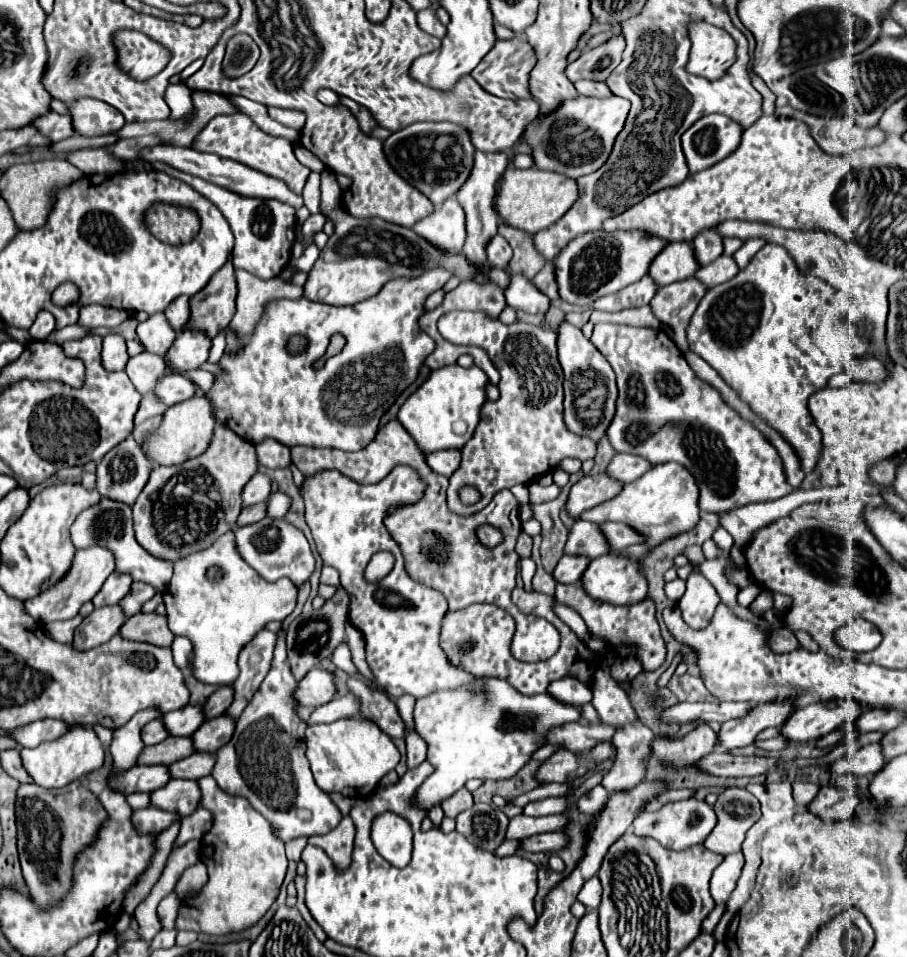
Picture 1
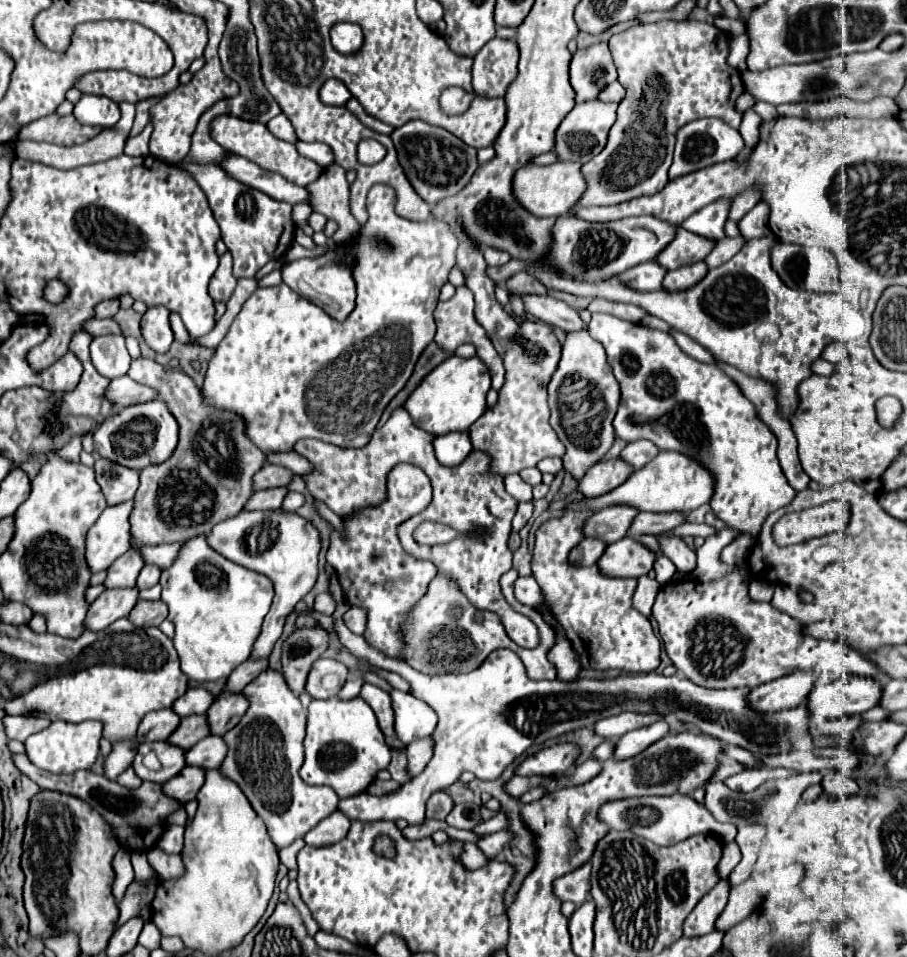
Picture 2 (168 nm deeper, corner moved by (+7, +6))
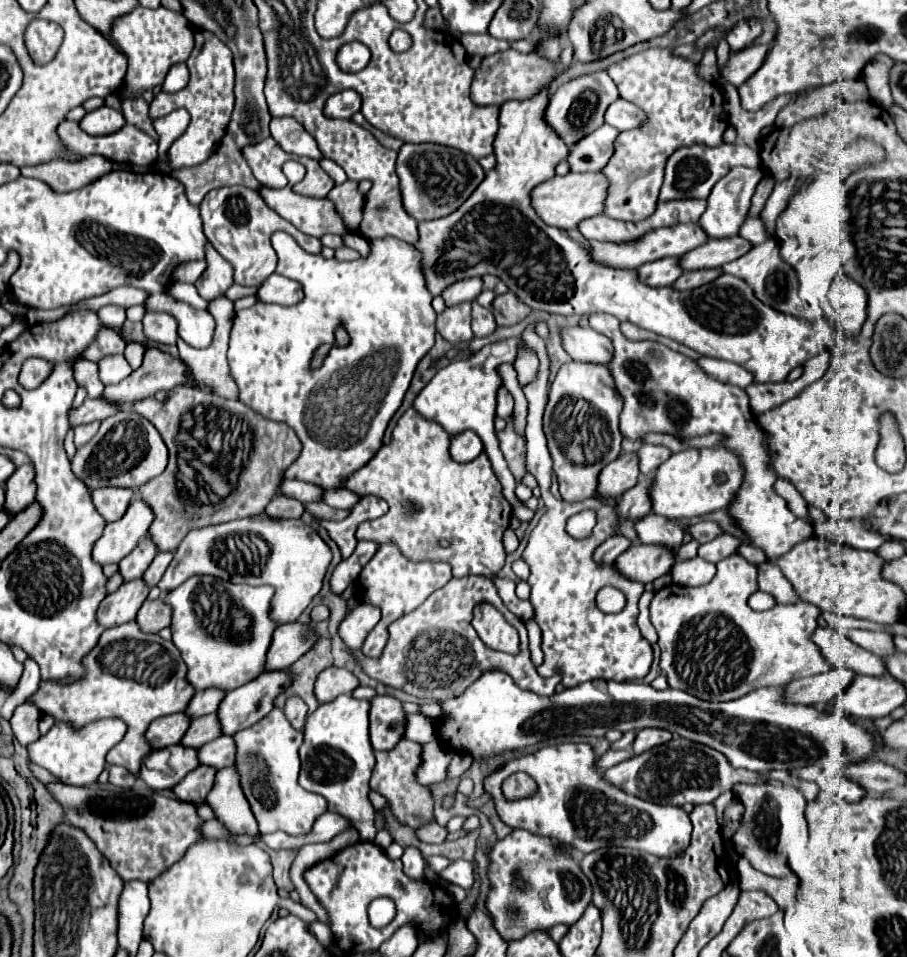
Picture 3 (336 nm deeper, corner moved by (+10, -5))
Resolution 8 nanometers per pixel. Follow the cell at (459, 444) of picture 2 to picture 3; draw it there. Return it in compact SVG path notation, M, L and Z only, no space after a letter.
M460 432L458 436L452 436L450 454L456 462L470 462L482 452L482 440L476 432Z

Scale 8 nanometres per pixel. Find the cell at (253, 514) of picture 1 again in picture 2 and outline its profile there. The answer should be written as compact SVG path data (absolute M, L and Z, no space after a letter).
M277 487L277 489L263 489L253 493L253 497L245 503L245 509L249 511L277 511L281 507L283 497L287 495L285 487Z

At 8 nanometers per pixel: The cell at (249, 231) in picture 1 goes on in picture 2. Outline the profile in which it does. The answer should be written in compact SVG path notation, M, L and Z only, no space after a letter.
M187 161L177 163L179 169L193 175L203 193L209 199L213 215L221 227L221 239L233 255L233 275L235 277L255 277L255 273L273 259L283 259L289 245L293 243L295 223L291 219L291 205L285 201L275 201L269 195L251 189L235 179L231 179L217 165L193 165Z

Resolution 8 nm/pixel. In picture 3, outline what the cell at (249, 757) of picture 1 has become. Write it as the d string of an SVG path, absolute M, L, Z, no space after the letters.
M274 708L258 724L240 730L234 740L238 746L236 768L240 774L242 790L258 820L260 834L272 834L276 830L282 830L290 836L308 834L314 820L326 812L326 800L318 794L306 792L298 784L298 748L302 744L302 732L292 728L280 708Z

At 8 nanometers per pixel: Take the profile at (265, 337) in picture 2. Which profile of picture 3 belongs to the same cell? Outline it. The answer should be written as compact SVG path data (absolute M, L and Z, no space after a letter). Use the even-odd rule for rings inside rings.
M276 232L272 246L278 254L275 272L292 280L298 280L304 290L298 306L278 304L254 304L246 310L236 312L234 326L228 342L228 362L232 376L240 390L240 400L254 412L286 422L298 434L302 442L300 458L286 470L286 478L306 480L330 490L344 486L354 470L366 466L370 458L382 446L384 432L390 418L402 404L402 398L410 386L416 364L434 346L436 334L436 312L432 310L432 294L426 288L420 260L422 254L398 238L370 240L372 252L368 258L356 262L338 262L336 258L326 260L320 254L310 254L298 246L298 242L286 234ZM344 328L350 336L348 346L338 346L334 332ZM320 344L330 344L330 354L324 366L316 372L308 368L312 352Z

